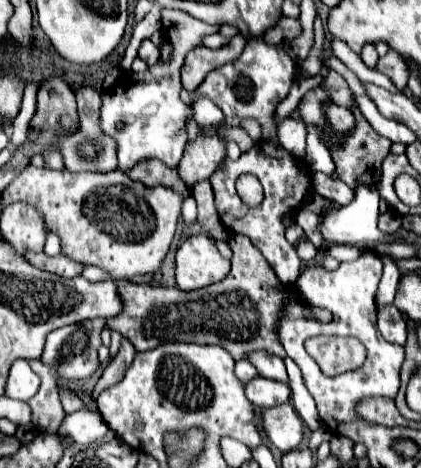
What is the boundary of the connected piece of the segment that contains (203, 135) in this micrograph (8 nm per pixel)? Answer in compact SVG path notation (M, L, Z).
M223 119L219 125L197 125L197 135L187 143L179 163L179 175L187 185L209 179L217 165L227 157L227 141L219 135L221 127L241 127L241 119Z

